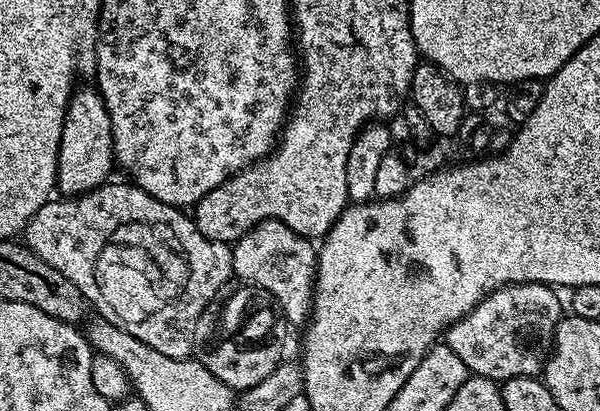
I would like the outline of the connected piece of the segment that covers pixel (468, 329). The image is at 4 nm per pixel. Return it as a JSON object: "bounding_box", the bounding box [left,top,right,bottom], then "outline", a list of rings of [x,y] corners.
{"bounding_box":[445,284,561,381],"outline":[[[512,284],[498,288],[445,333],[448,348],[465,362],[468,373],[505,381],[514,376],[538,377],[553,347],[561,311],[559,300],[546,284]]]}

